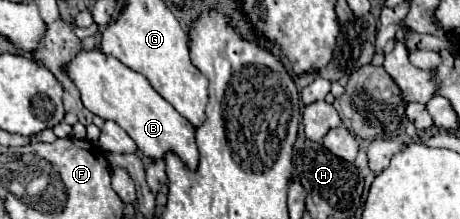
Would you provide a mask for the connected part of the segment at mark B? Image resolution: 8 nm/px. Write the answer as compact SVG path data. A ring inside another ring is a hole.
M84 50L78 54L78 58L68 64L68 74L76 82L84 106L92 114L104 120L114 120L118 126L122 126L144 156L164 160L168 152L176 152L188 170L198 168L194 126L182 114L178 114L176 108L166 102L142 74L130 70L120 60L106 56L100 50Z

